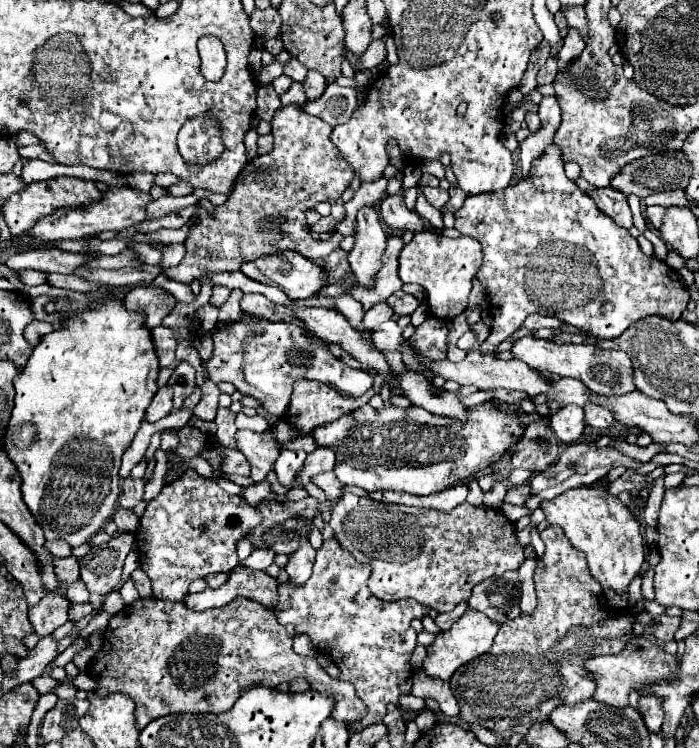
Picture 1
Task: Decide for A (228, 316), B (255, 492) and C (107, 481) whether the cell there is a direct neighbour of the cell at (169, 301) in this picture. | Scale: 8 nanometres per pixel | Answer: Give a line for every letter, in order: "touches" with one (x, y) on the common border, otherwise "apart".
A: apart
B: apart
C: touches (137, 310)

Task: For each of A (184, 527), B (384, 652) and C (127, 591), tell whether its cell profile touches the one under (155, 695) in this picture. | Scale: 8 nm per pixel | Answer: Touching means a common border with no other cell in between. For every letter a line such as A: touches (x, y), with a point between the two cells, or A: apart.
A: touches (167, 599)
B: touches (358, 698)
C: touches (133, 602)

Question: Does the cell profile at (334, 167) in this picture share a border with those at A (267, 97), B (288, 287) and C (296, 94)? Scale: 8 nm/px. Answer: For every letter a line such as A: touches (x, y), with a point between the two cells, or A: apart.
A: touches (274, 114)
B: touches (276, 253)
C: touches (294, 104)

